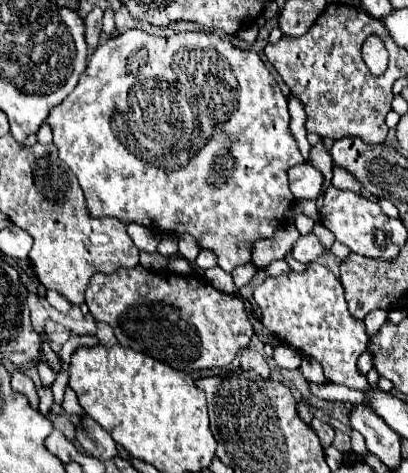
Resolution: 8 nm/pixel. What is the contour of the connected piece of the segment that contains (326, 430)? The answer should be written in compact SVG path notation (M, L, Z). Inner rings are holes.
M313 419L313 421L311 421L311 429L319 435L319 439L321 439L321 443L323 443L325 449L333 443L333 439L335 439L335 431L333 431L331 425L327 425L327 423L319 421L319 419Z

